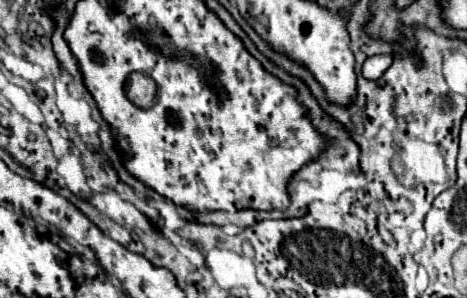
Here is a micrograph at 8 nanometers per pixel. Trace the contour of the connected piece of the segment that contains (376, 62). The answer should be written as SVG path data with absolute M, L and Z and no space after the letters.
M391 54L374 56L366 59L362 66L362 75L368 80L378 80L392 64Z

